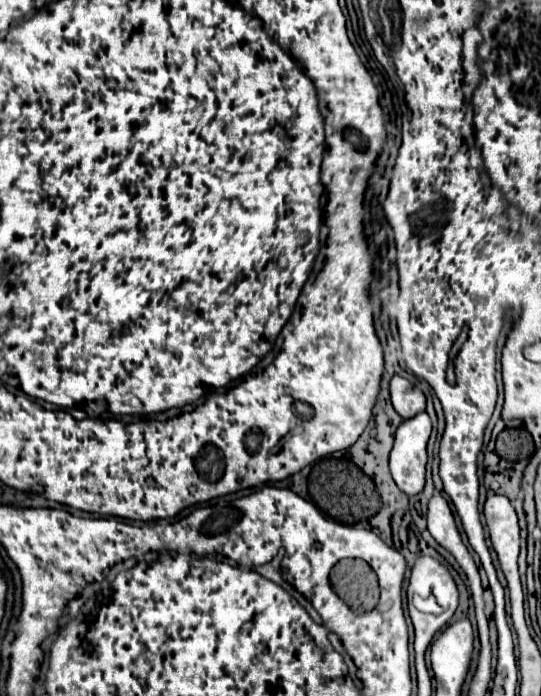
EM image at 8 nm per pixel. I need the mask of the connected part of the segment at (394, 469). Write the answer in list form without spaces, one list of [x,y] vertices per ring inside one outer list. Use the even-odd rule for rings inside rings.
[[[420,412],[418,416],[404,420],[396,430],[396,442],[390,454],[390,472],[398,488],[414,496],[422,492],[426,482],[426,444],[430,438],[430,416]]]

